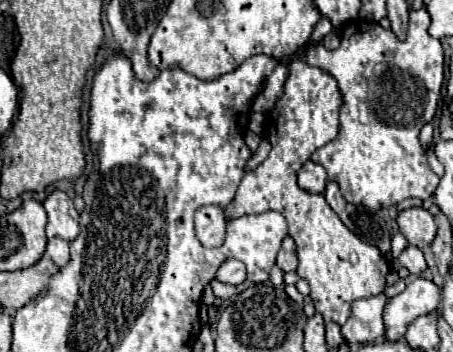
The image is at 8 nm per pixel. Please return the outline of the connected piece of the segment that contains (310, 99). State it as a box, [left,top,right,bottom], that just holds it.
[195,59,391,325]

